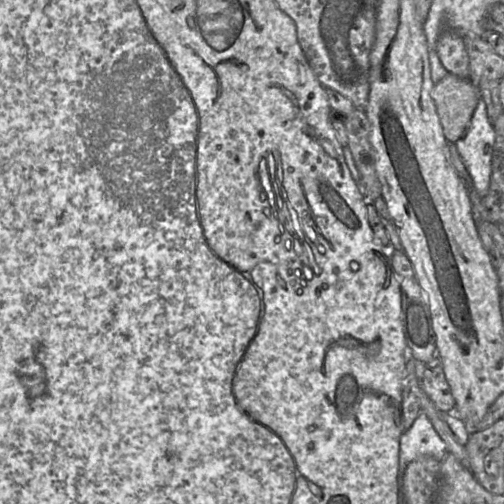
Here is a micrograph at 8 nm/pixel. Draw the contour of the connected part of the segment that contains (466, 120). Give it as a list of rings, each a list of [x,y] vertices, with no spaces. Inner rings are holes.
[[[452,73],[434,84],[431,96],[436,105],[443,133],[449,143],[455,143],[467,131],[481,96],[479,88],[466,78]]]

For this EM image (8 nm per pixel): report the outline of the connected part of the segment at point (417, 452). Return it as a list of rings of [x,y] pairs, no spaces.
[[[420,412],[412,426],[403,432],[400,437],[399,443],[399,482],[401,489],[401,478],[407,467],[407,465],[416,459],[417,457],[427,455],[436,458],[437,460],[443,460],[448,454],[445,442],[436,432],[429,417],[424,413]]]

